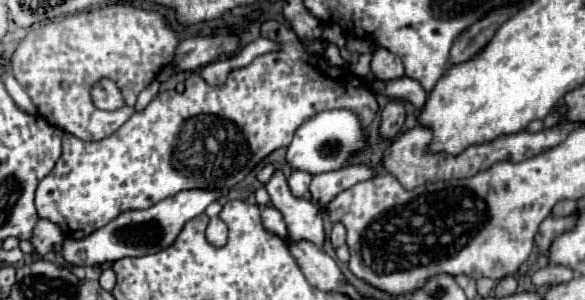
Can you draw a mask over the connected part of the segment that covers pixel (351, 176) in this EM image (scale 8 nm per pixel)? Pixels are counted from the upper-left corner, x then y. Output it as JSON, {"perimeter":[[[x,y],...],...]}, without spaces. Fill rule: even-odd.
{"perimeter":[[[349,165],[349,167],[339,169],[339,171],[319,173],[319,175],[313,175],[311,185],[309,185],[309,193],[313,197],[313,203],[323,209],[341,191],[345,191],[345,189],[353,187],[355,183],[365,181],[365,179],[369,179],[373,175],[375,173],[365,165]]]}

